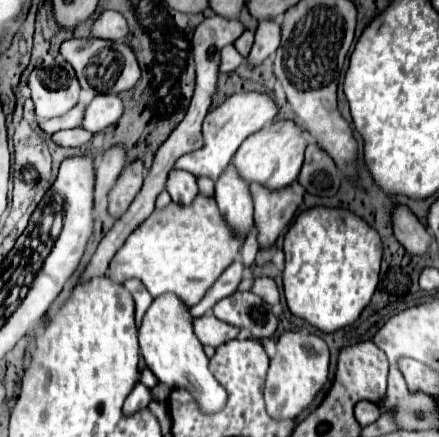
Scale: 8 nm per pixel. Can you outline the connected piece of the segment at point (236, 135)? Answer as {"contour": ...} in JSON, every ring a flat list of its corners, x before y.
{"contour":[[242,91,242,93,230,95,222,105,208,111,208,115,204,119,204,127,202,127,204,145,198,151,190,151,190,153,182,155,174,167,190,171,196,177,206,175,210,179,218,179,220,173,224,171,224,167,228,167,228,163,232,161,238,145,242,145,242,141,248,135,252,135,258,129,262,129,264,125,272,123,276,119,276,113,278,113,278,107,276,107,272,95,268,95,268,93]]}

